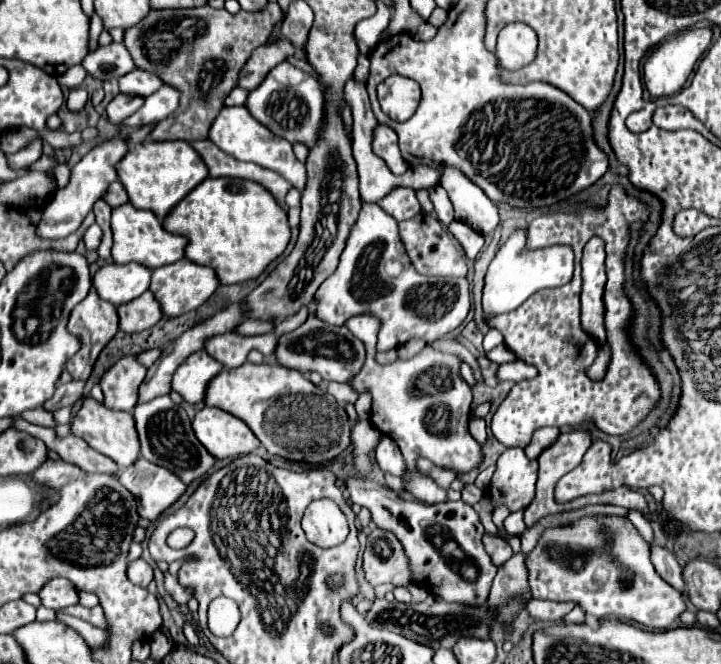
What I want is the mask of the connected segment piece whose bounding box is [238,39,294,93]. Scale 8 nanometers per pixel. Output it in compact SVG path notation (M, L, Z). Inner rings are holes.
M280 39L274 45L266 45L266 47L262 45L262 47L254 49L250 59L246 61L246 65L240 71L238 87L246 89L248 93L254 91L264 81L268 71L272 67L276 67L278 63L282 63L286 59L286 55L294 55L294 47L286 39Z

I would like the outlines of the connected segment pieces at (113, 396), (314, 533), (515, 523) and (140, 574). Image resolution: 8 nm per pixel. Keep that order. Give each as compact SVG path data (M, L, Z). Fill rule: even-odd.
M124 357L116 361L100 381L104 405L108 409L132 411L138 403L138 387L144 377L146 369L136 361L136 357Z
M314 501L304 513L302 529L314 545L336 547L344 541L346 519L334 501Z
M518 509L518 511L514 511L514 513L510 513L508 517L506 517L506 521L504 521L504 527L506 527L506 531L508 533L512 533L512 535L522 535L524 531L526 531L526 525L524 525L524 509Z
M138 559L128 565L128 579L138 587L148 587L152 581L152 567L144 559Z

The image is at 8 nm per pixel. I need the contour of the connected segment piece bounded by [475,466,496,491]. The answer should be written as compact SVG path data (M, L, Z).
M490 466L484 470L482 470L475 480L475 485L478 487L482 487L483 491L486 491L491 482L492 476L496 470L495 466Z

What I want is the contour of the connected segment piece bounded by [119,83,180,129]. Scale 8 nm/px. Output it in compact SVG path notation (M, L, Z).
M162 83L162 87L154 95L146 97L144 105L134 115L125 119L119 128L140 127L140 125L146 125L150 121L162 121L178 109L178 103L180 103L178 89L170 87L168 83Z

